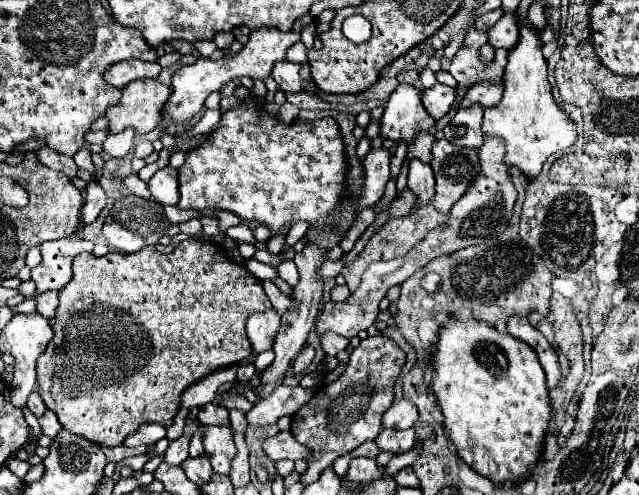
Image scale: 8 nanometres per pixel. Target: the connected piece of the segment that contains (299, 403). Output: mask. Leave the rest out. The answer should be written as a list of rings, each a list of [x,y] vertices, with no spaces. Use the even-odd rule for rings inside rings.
[[[280,384],[268,398],[260,400],[246,414],[248,424],[266,426],[266,424],[276,424],[276,420],[282,416],[294,416],[314,394],[316,394],[316,388]]]

